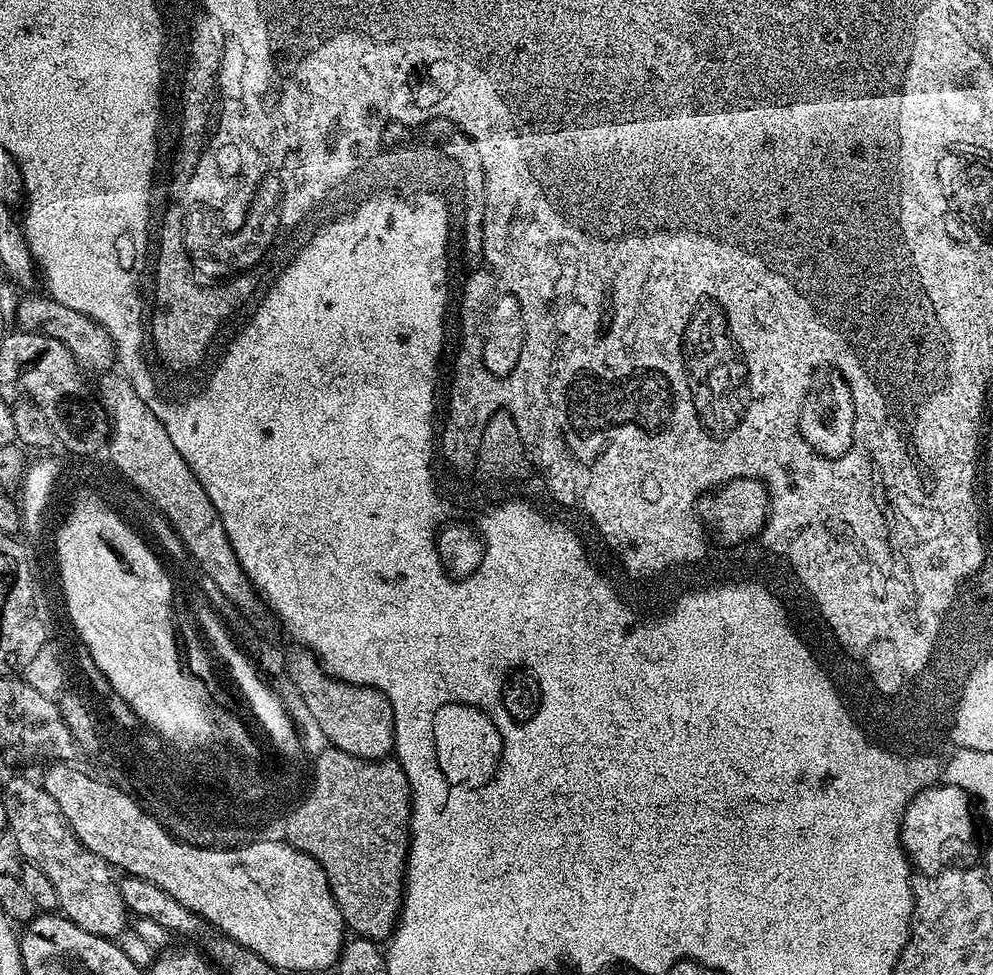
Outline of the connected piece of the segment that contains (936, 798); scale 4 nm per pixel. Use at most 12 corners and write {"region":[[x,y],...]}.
{"region":[[933,784],[908,803],[900,844],[917,873],[945,867],[969,835],[970,796]]}

